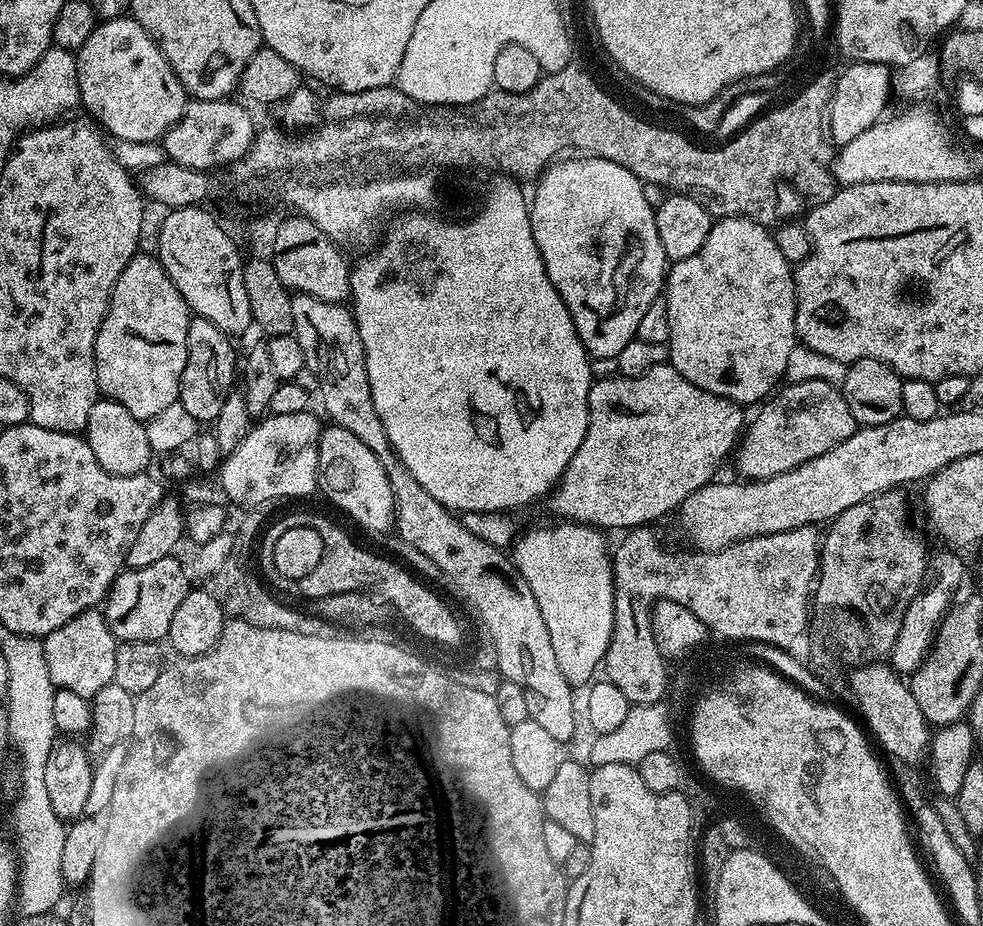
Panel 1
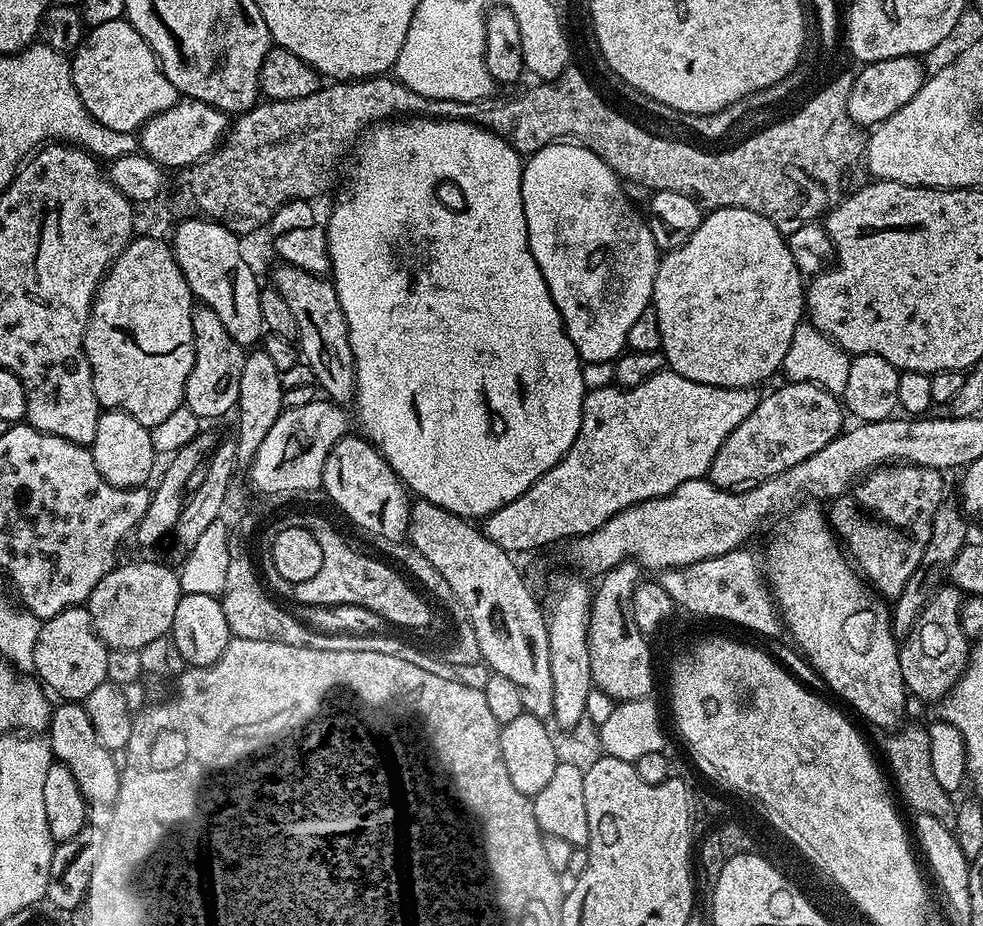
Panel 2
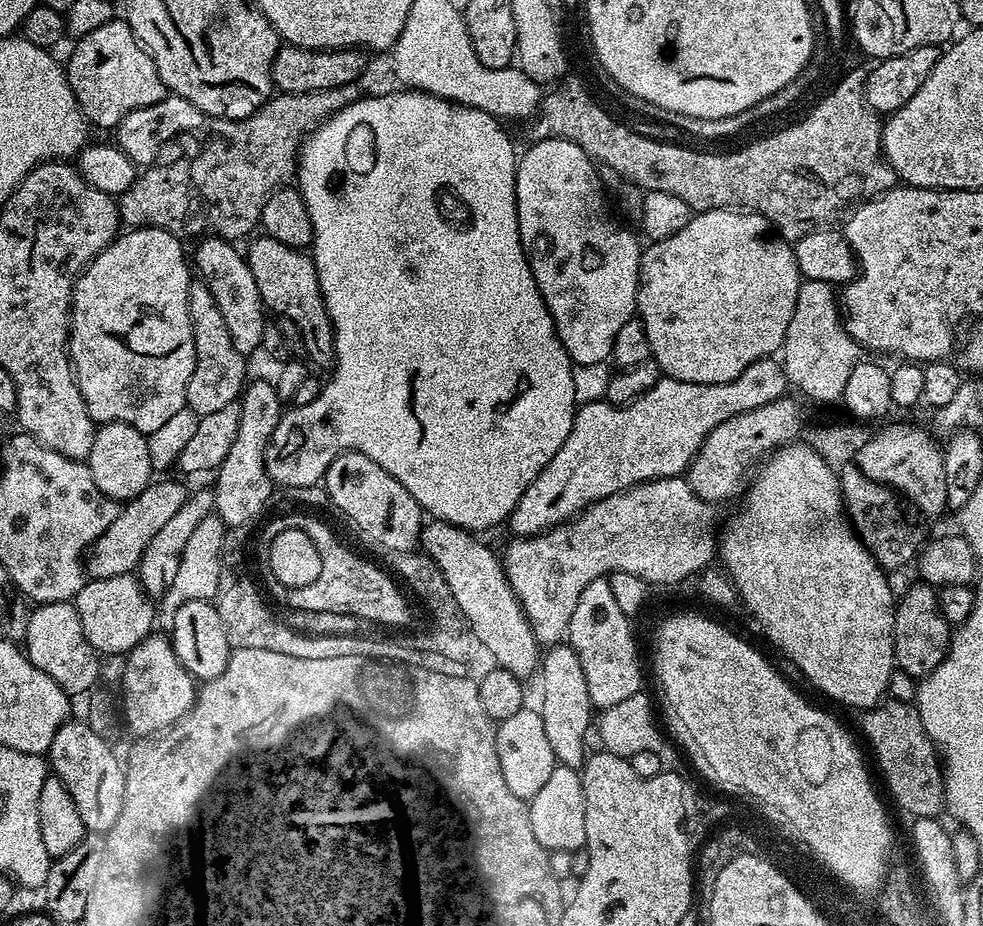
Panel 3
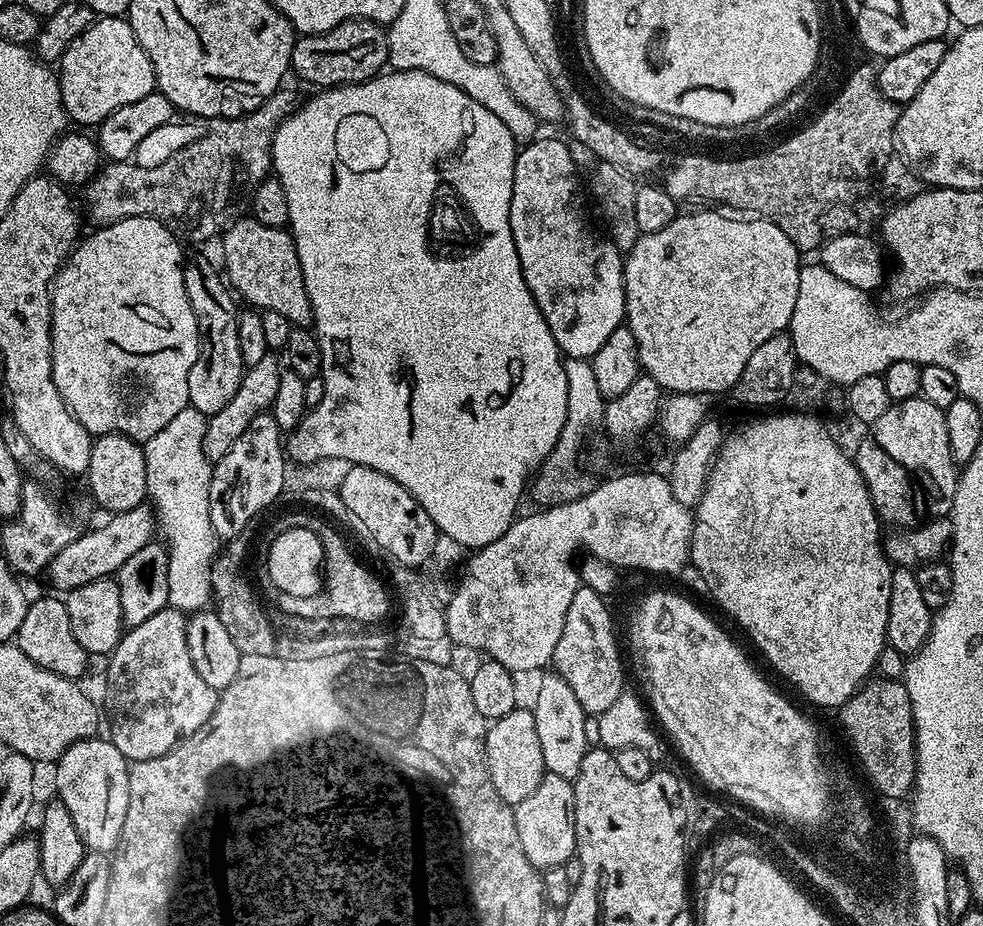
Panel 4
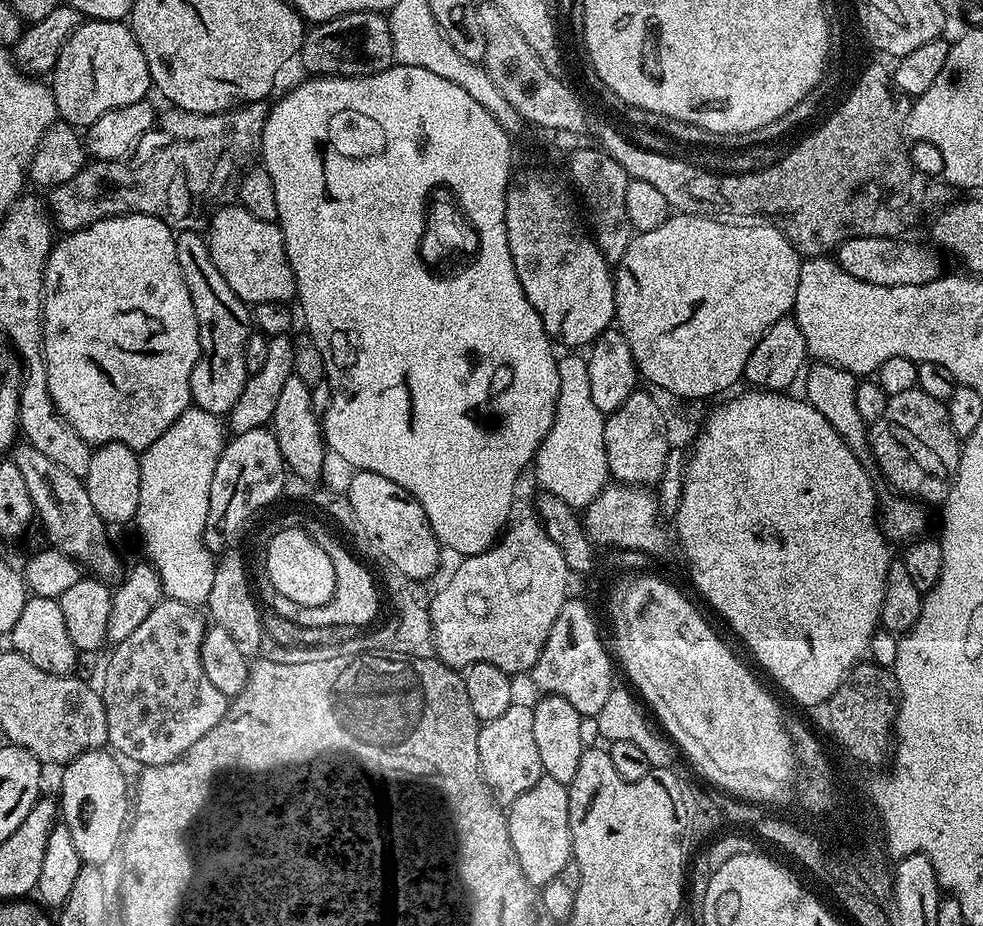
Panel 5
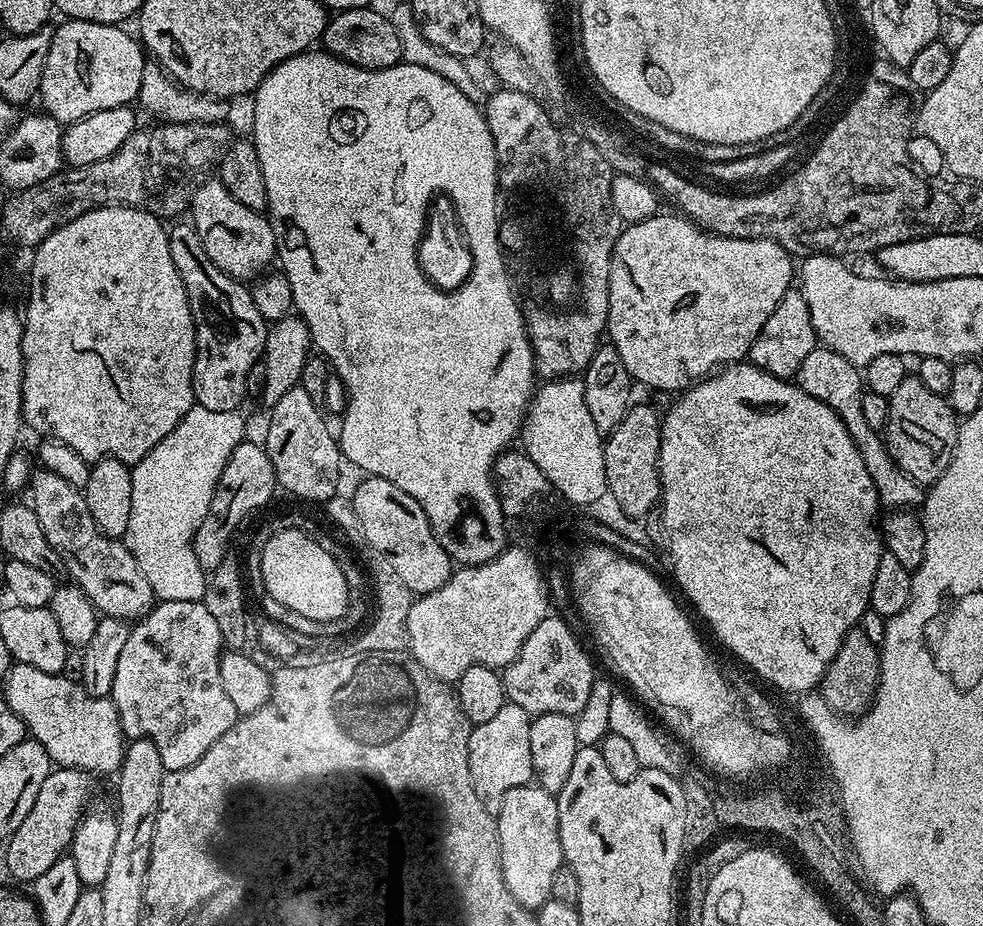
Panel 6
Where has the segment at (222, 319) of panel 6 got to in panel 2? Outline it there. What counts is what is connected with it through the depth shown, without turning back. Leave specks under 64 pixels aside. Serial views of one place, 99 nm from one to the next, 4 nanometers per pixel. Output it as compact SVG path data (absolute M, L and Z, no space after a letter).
M203 306L193 307L192 310L192 341L196 357L190 370L190 378L186 378L184 404L201 421L208 422L215 416L224 416L235 409L246 352L242 345L230 338L226 326L222 326L218 319L218 314Z

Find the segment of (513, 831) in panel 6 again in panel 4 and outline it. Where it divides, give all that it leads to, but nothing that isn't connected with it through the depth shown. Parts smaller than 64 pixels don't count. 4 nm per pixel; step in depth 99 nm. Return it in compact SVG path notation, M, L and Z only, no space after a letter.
M548 772L544 781L521 804L515 805L518 838L526 858L537 870L561 867L576 855L576 803L574 802L573 781L558 778Z

